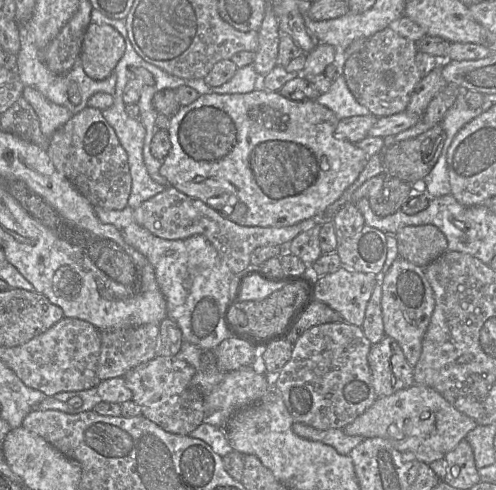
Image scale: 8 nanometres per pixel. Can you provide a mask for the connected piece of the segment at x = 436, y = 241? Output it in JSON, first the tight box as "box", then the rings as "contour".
{"box":[396,225,448,268],"contour":[[[434,225],[407,226],[396,233],[399,256],[425,268],[448,249],[445,235]]]}

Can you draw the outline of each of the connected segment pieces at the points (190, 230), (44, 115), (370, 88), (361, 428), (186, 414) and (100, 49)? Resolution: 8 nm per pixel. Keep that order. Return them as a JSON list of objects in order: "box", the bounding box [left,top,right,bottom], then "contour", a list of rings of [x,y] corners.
[{"box":[134,187,319,275],"contour":[[[167,187],[163,192],[135,208],[134,219],[139,226],[165,240],[182,240],[194,235],[204,236],[234,275],[251,266],[250,255],[256,248],[268,245],[287,247],[300,233],[319,227],[317,219],[307,219],[282,228],[240,226],[222,218],[202,201],[191,198],[173,187]]]},{"box":[22,86,73,139],"contour":[[[25,86],[22,97],[34,109],[40,122],[41,132],[47,139],[50,139],[73,116],[68,109],[52,103],[32,87]]]},{"box":[343,27,422,118],"contour":[[[389,27],[369,37],[359,52],[344,61],[343,75],[356,101],[378,118],[405,112],[415,87],[422,79],[415,63],[416,54],[416,43]]]},{"box":[342,384,477,465],"contour":[[[414,384],[390,396],[378,397],[371,407],[342,430],[348,436],[382,438],[402,456],[429,465],[444,459],[477,425],[433,389]]]},{"box":[123,356,205,436],"contour":[[[158,356],[129,370],[123,378],[132,392],[131,400],[140,407],[142,416],[167,432],[189,436],[205,421],[203,395],[192,385],[194,374],[194,368],[177,356]]]},{"box":[80,23,125,80],"contour":[[[90,23],[82,43],[80,59],[93,80],[104,80],[114,71],[125,53],[122,35],[109,25]]]}]

